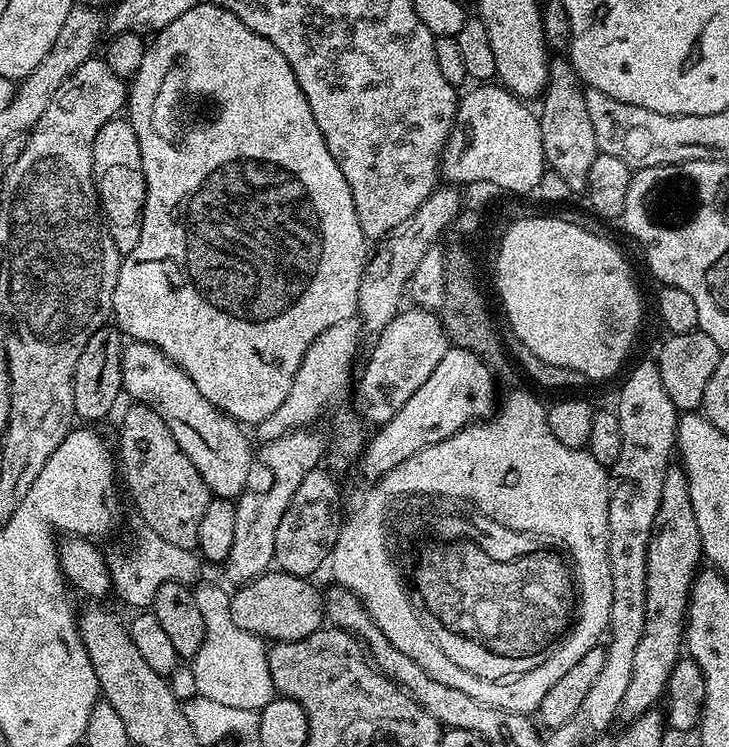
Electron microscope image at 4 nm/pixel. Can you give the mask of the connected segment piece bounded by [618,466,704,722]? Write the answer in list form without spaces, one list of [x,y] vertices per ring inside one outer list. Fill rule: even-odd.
[[[669,467],[666,482],[662,482],[662,502],[658,506],[658,518],[654,518],[646,558],[646,630],[638,642],[638,650],[634,653],[634,671],[630,674],[630,686],[626,686],[626,695],[622,697],[618,715],[621,721],[637,720],[645,712],[655,709],[668,687],[670,674],[682,658],[682,649],[685,647],[684,625],[688,619],[688,599],[692,597],[692,582],[701,567],[703,555],[704,547],[698,522],[694,522],[694,506],[690,506],[688,501],[688,476],[683,467]]]

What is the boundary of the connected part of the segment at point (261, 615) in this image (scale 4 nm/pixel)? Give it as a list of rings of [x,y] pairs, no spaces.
[[[281,570],[263,572],[257,580],[231,593],[230,611],[235,625],[268,642],[297,640],[314,634],[325,623],[324,598],[311,579]]]

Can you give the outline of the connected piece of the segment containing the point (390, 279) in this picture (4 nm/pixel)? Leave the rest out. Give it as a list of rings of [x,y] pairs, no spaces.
[[[440,186],[431,192],[418,206],[418,210],[407,222],[397,228],[391,236],[383,241],[384,248],[375,249],[374,255],[364,265],[364,277],[358,286],[356,311],[359,323],[365,333],[379,334],[386,325],[401,311],[400,299],[405,299],[412,282],[414,270],[418,270],[418,262],[437,243],[436,240],[447,228],[453,227],[454,221],[462,211],[460,205],[461,189],[456,186]]]

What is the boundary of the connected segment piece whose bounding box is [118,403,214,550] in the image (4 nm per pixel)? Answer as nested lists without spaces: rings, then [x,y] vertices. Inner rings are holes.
[[[133,403],[132,408],[124,412],[124,417],[120,420],[120,452],[118,448],[118,464],[122,469],[122,482],[128,486],[128,492],[132,495],[132,500],[136,503],[136,508],[140,511],[140,516],[146,528],[154,534],[158,534],[163,541],[170,542],[173,546],[180,546],[188,549],[195,549],[198,542],[198,528],[202,526],[202,518],[206,515],[206,506],[210,506],[213,500],[212,491],[206,486],[202,474],[194,470],[194,462],[186,458],[186,454],[177,444],[172,441],[170,426],[150,410],[150,406]],[[136,444],[152,444],[148,448],[145,456],[140,456],[136,460]]]

